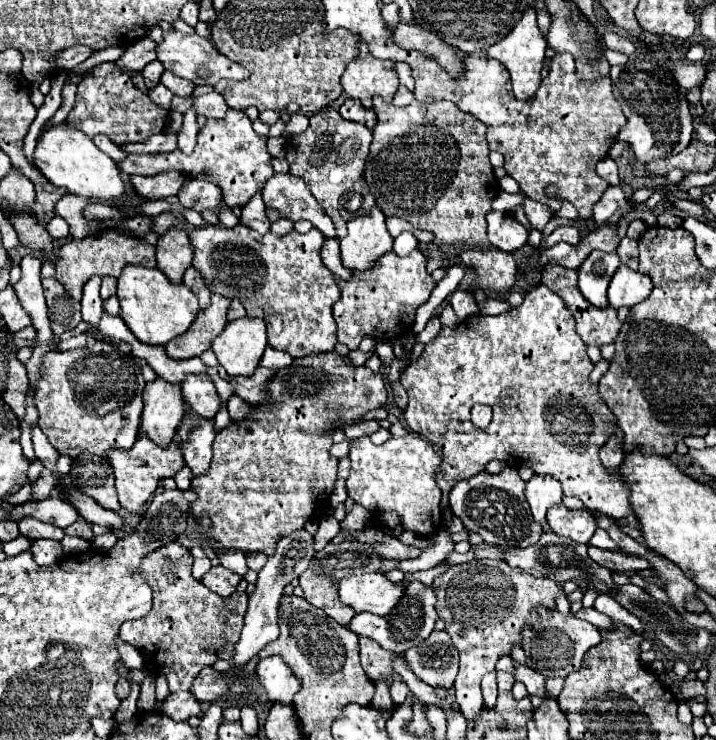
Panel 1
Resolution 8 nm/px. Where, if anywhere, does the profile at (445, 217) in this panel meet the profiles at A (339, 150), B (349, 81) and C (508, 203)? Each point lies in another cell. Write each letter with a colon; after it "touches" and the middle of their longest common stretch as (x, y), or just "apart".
A: touches (368, 153)
B: touches (381, 97)
C: touches (493, 199)

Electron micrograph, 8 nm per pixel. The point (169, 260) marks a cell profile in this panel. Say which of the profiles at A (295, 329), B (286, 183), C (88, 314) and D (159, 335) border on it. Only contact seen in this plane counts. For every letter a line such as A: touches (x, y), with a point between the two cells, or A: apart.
A: touches (192, 246)
B: apart
C: apart
D: touches (167, 276)

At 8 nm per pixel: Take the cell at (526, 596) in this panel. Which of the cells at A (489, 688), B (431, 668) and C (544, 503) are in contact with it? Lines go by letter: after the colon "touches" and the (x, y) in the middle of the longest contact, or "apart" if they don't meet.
A: touches (481, 685)
B: touches (458, 654)
C: apart

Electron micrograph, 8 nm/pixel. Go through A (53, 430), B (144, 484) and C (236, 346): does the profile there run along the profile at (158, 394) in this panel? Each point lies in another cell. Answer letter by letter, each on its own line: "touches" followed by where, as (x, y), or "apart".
A: touches (142, 407)
B: touches (154, 441)
C: apart

